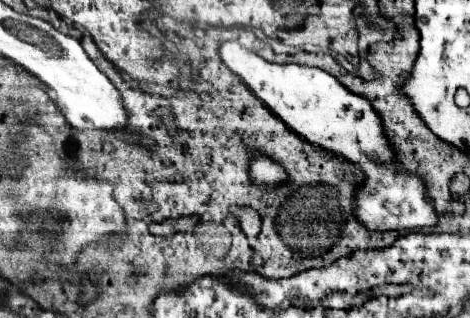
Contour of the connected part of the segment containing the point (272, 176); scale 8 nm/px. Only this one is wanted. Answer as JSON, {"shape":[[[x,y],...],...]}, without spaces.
{"shape":[[[255,155],[255,161],[251,161],[251,175],[255,177],[255,183],[267,185],[267,187],[277,187],[279,183],[287,181],[287,175],[283,173],[283,169],[265,155]]]}

